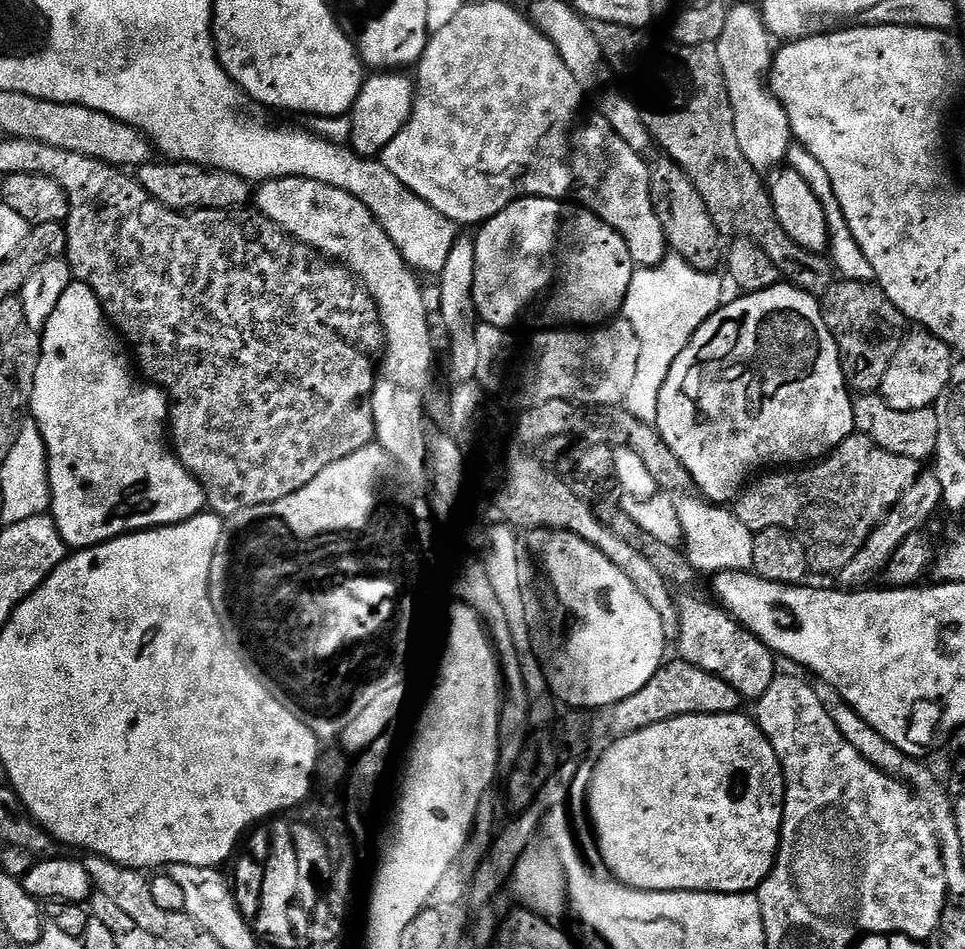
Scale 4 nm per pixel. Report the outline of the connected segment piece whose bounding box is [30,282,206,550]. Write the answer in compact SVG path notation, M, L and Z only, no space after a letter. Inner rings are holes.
M73 282L62 290L58 304L50 314L44 331L40 337L41 356L37 372L34 374L33 386L30 393L31 419L40 427L40 434L44 439L44 449L48 453L48 495L50 497L50 515L56 523L58 534L63 538L69 549L92 548L95 544L105 544L108 540L115 540L118 536L126 536L129 532L142 532L153 528L167 528L169 524L181 524L192 516L198 516L205 511L206 501L200 483L182 466L175 451L166 439L166 421L168 418L167 397L159 388L138 378L137 373L130 367L130 360L120 353L117 333L109 319L104 314L104 305L90 290L90 286Z

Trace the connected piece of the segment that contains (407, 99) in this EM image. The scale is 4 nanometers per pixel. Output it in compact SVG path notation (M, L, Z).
M384 70L365 79L356 100L352 103L350 117L352 151L365 158L375 157L407 121L412 109L414 84L411 79L399 76L396 70Z

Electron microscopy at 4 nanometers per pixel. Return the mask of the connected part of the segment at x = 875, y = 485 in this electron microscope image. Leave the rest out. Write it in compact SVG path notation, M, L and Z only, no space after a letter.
M853 434L823 460L811 466L772 471L764 474L769 476L761 475L745 487L742 495L735 501L734 514L753 534L763 534L771 528L787 528L790 532L803 534L814 545L815 567L820 567L824 572L838 574L846 565L854 562L854 558L866 546L873 532L884 523L889 512L900 503L900 499L920 477L922 468L914 458L902 458L878 446L878 442L868 436Z

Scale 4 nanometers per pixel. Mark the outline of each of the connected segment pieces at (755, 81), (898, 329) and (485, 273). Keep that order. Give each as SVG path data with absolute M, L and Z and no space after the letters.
M734 3L728 9L726 26L722 26L720 39L715 43L718 62L722 62L722 78L726 78L726 90L730 94L730 106L734 106L738 146L742 154L746 154L746 162L761 174L779 169L787 161L794 143L790 118L766 79L772 67L772 43L774 37L764 25L763 11L757 5L755 8L752 4Z
M845 280L833 283L832 291L823 297L824 317L840 347L840 359L844 365L844 378L849 389L856 394L879 393L882 378L890 370L890 362L902 346L909 321L896 309L894 302L875 282Z
M530 196L506 205L500 213L480 224L478 231L474 236L472 307L483 323L512 330L520 315L544 291L548 291L549 310L561 316L568 326L600 326L623 309L634 271L628 243L594 213L568 202Z

